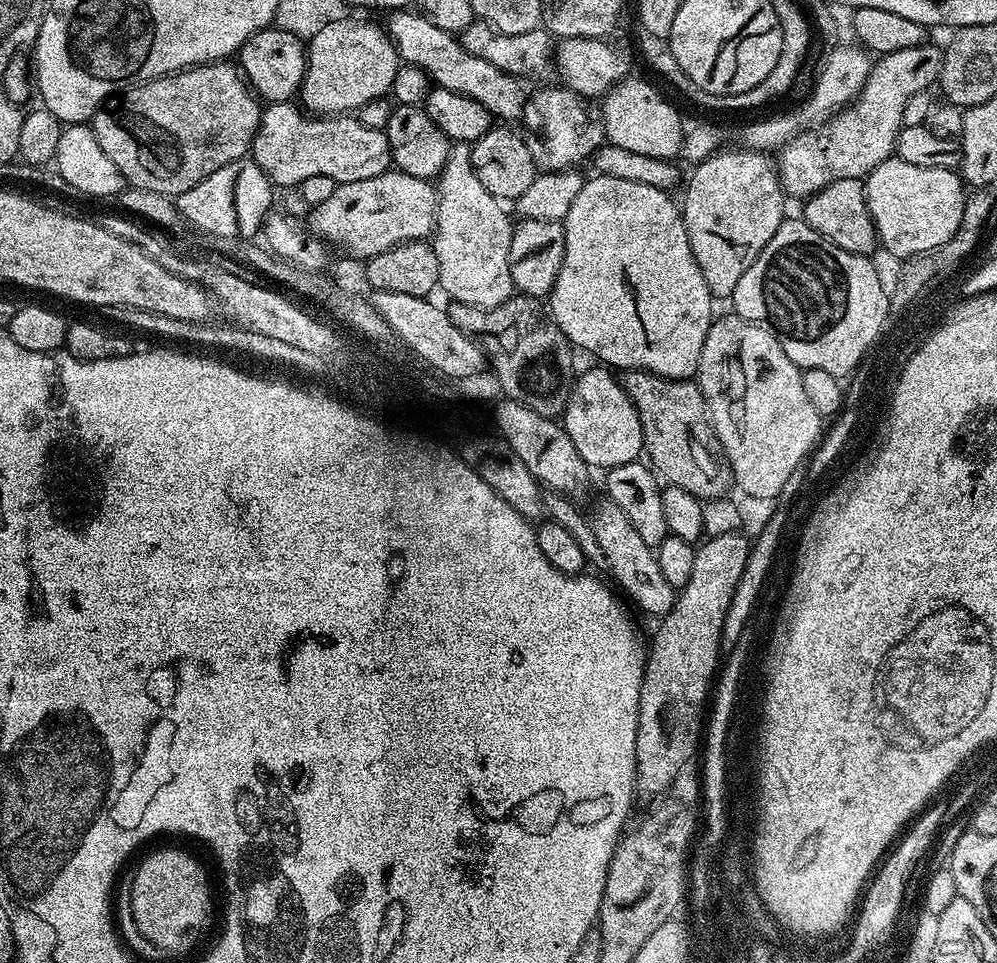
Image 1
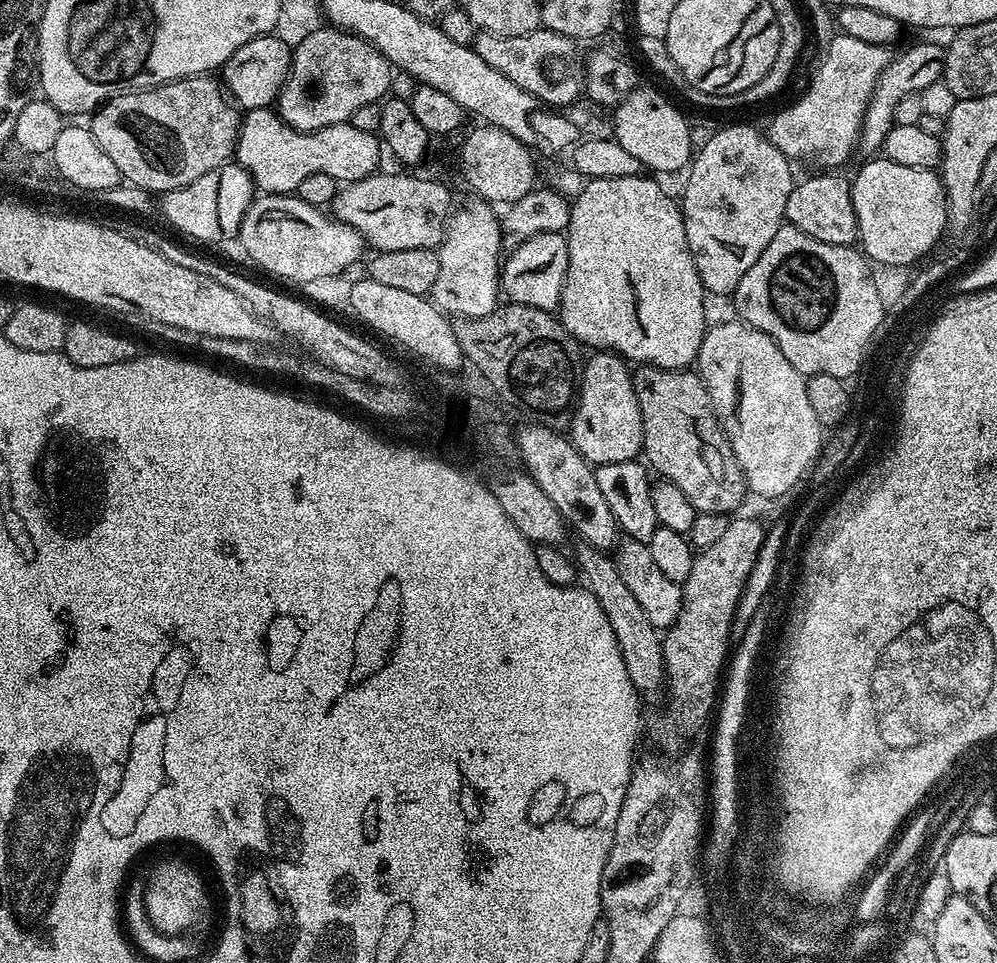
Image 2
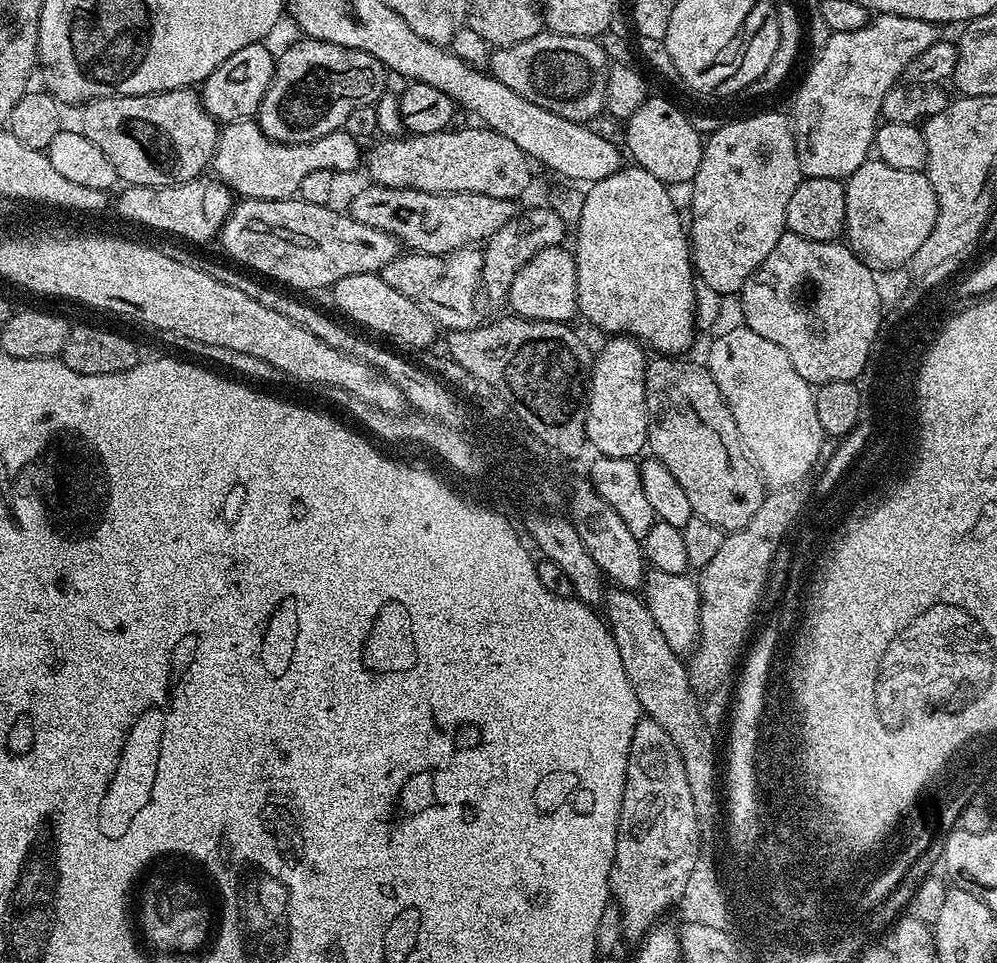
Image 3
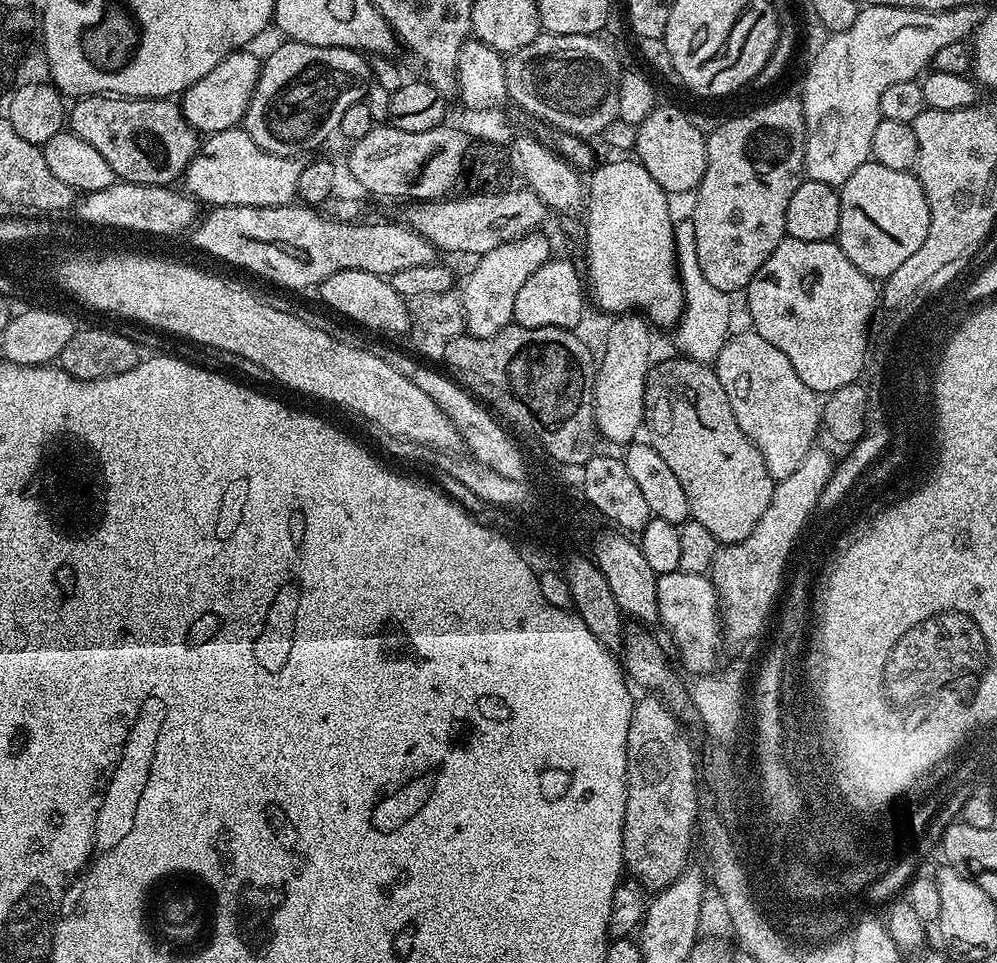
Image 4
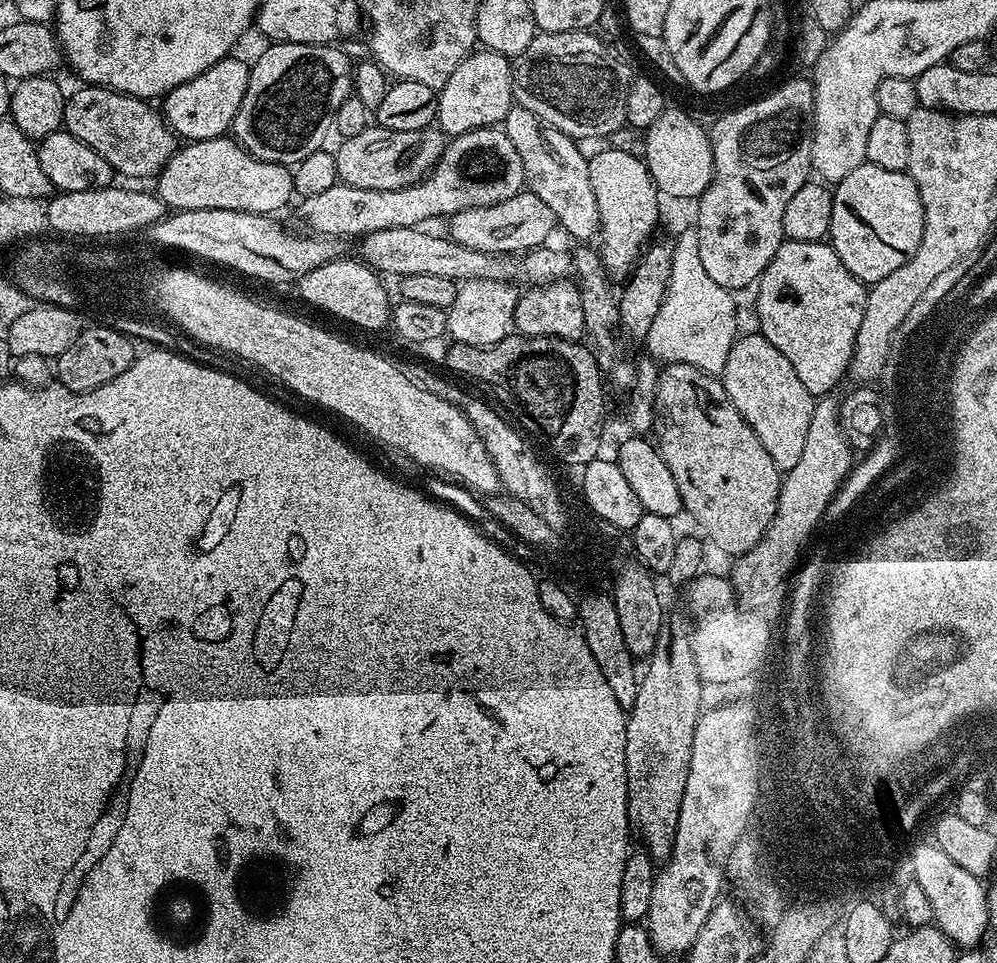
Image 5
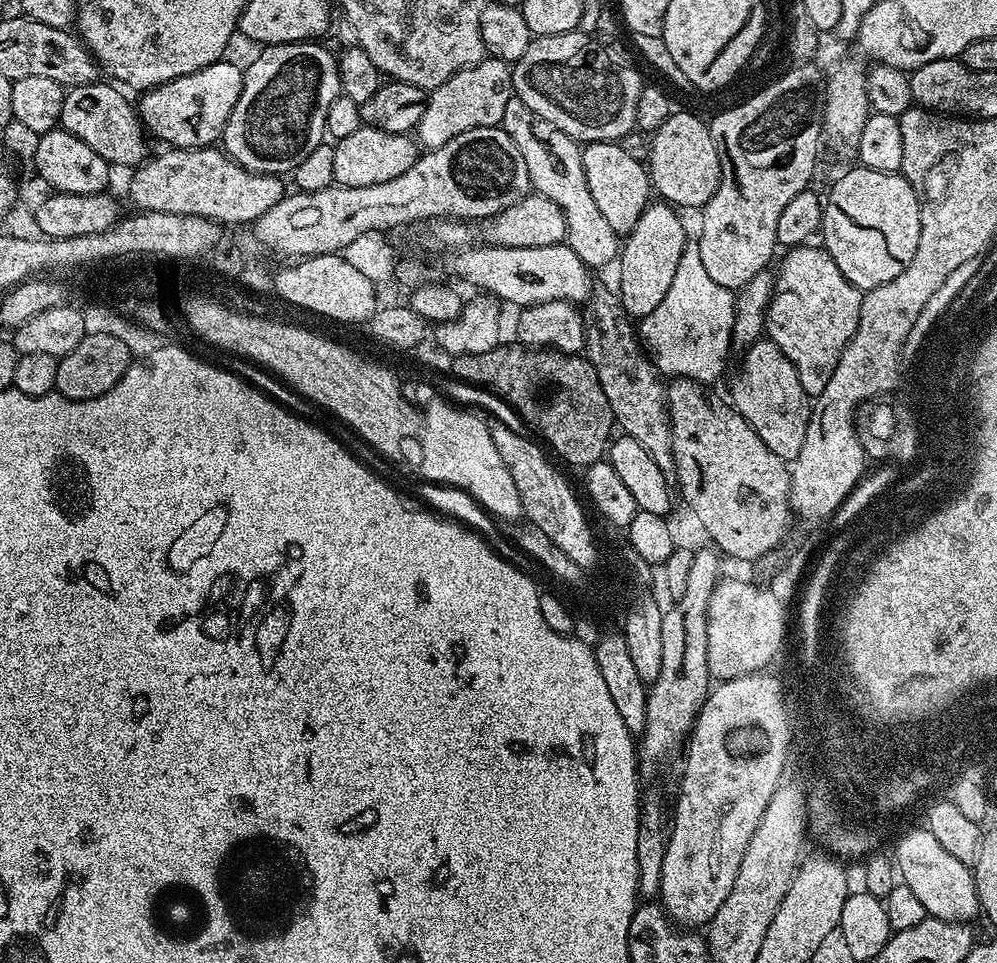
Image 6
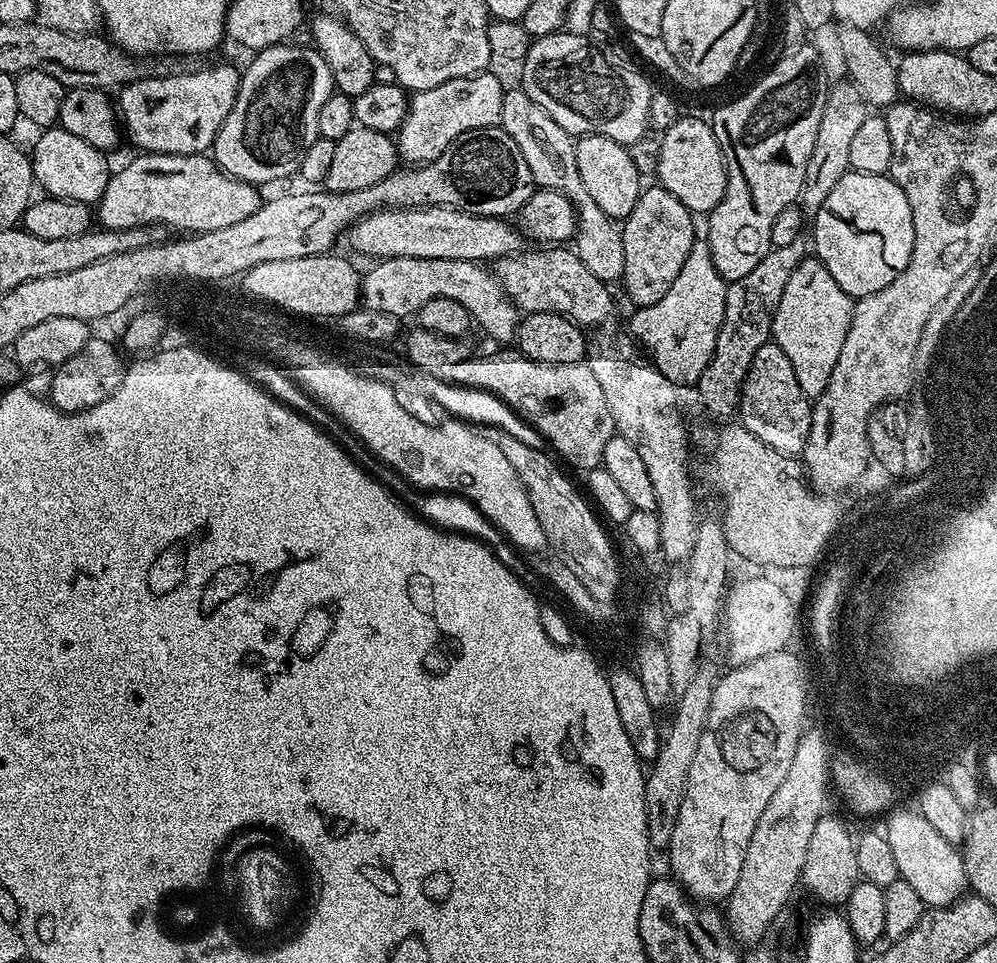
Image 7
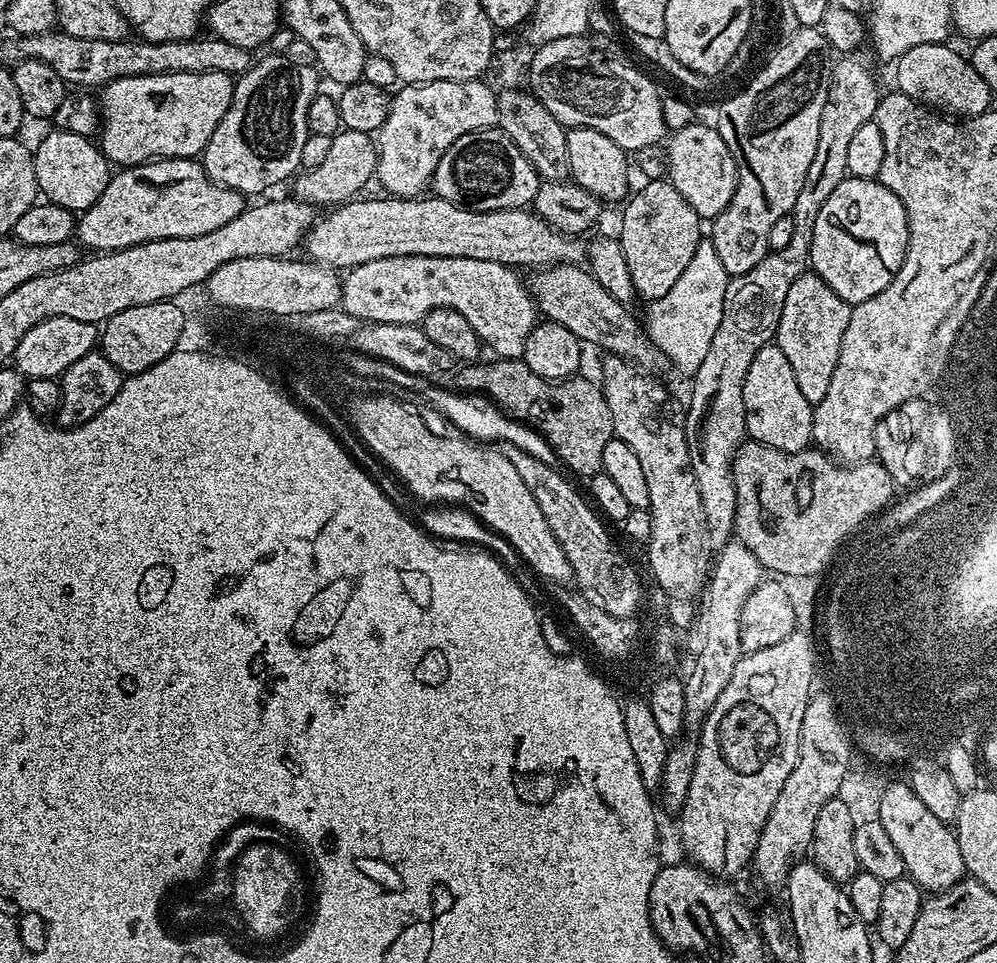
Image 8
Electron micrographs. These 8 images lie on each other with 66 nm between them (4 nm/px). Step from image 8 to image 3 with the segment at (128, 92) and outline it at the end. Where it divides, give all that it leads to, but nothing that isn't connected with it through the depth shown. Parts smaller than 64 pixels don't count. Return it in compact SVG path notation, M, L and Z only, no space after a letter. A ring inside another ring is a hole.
M267 43L242 46L235 54L230 54L222 66L218 66L204 83L199 85L200 101L204 109L218 122L231 122L241 118L252 118L260 111L262 98L266 98L266 90L274 78L276 56L268 49Z

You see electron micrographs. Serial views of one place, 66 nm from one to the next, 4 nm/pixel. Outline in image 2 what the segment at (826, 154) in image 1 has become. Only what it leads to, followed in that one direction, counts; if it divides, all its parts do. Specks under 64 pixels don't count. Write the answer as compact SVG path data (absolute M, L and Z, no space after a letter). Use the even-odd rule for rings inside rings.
M912 44L905 52L900 52L891 57L886 66L886 70L882 70L882 74L876 83L876 89L870 102L868 109L864 115L864 127L860 129L861 149L872 152L883 149L886 134L896 123L895 107L899 102L912 93L919 93L922 88L928 88L932 83L939 81L944 74L944 54L946 48L941 44Z

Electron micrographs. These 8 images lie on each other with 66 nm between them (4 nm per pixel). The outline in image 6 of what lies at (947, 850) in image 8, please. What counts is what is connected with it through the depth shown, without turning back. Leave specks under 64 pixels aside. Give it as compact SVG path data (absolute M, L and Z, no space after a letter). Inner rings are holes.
M920 826L913 832L906 833L897 842L894 863L899 879L906 886L910 886L910 890L914 890L914 895L921 900L927 915L939 920L975 921L974 918L981 909L973 869L954 858L954 854L942 850L938 838L934 838L934 834L930 834L927 827Z

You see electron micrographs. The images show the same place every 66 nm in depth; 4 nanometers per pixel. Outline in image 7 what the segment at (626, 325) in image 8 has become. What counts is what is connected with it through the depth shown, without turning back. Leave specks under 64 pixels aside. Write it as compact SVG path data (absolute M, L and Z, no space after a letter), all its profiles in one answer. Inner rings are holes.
M548 246L543 250L536 250L540 252L528 251L521 251L514 256L504 256L494 264L496 281L502 285L509 300L521 313L553 312L565 316L573 324L579 324L584 330L592 330L611 321L608 320L612 316L609 285L594 278L594 274L586 270L585 264L576 257L571 247Z

